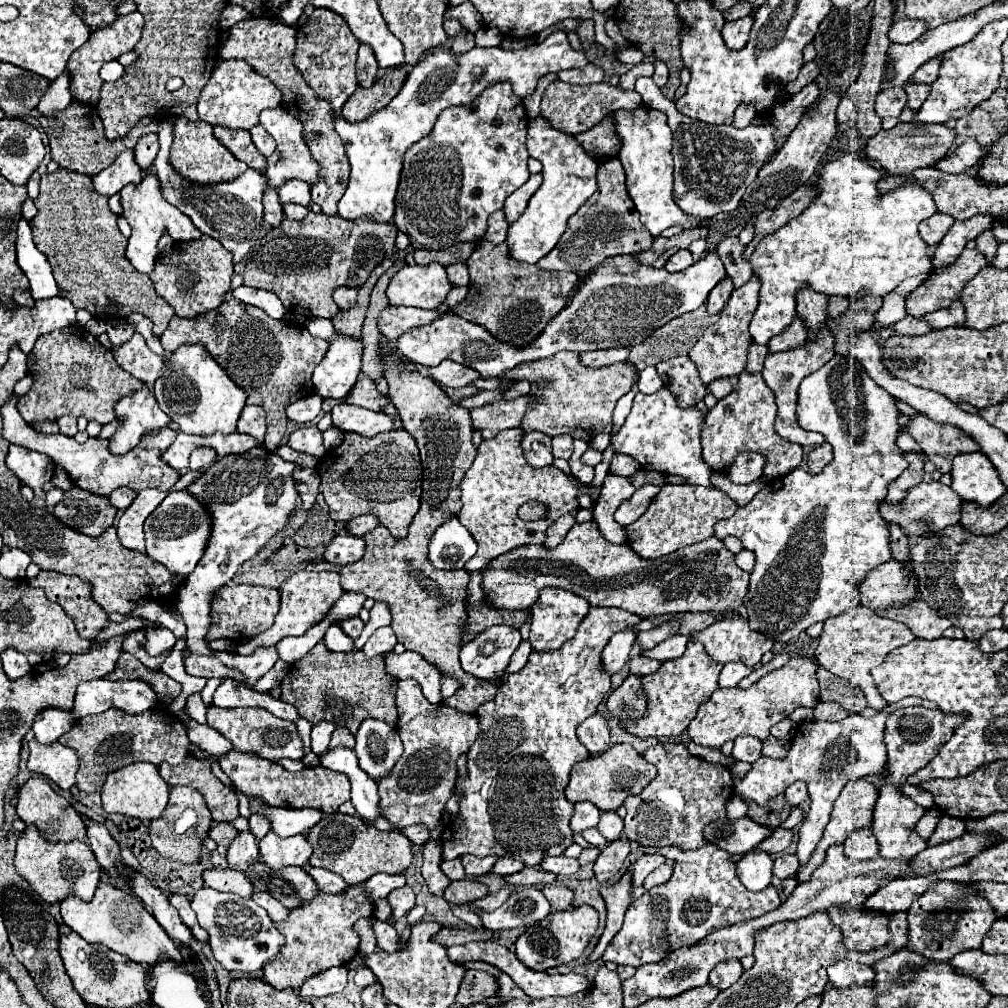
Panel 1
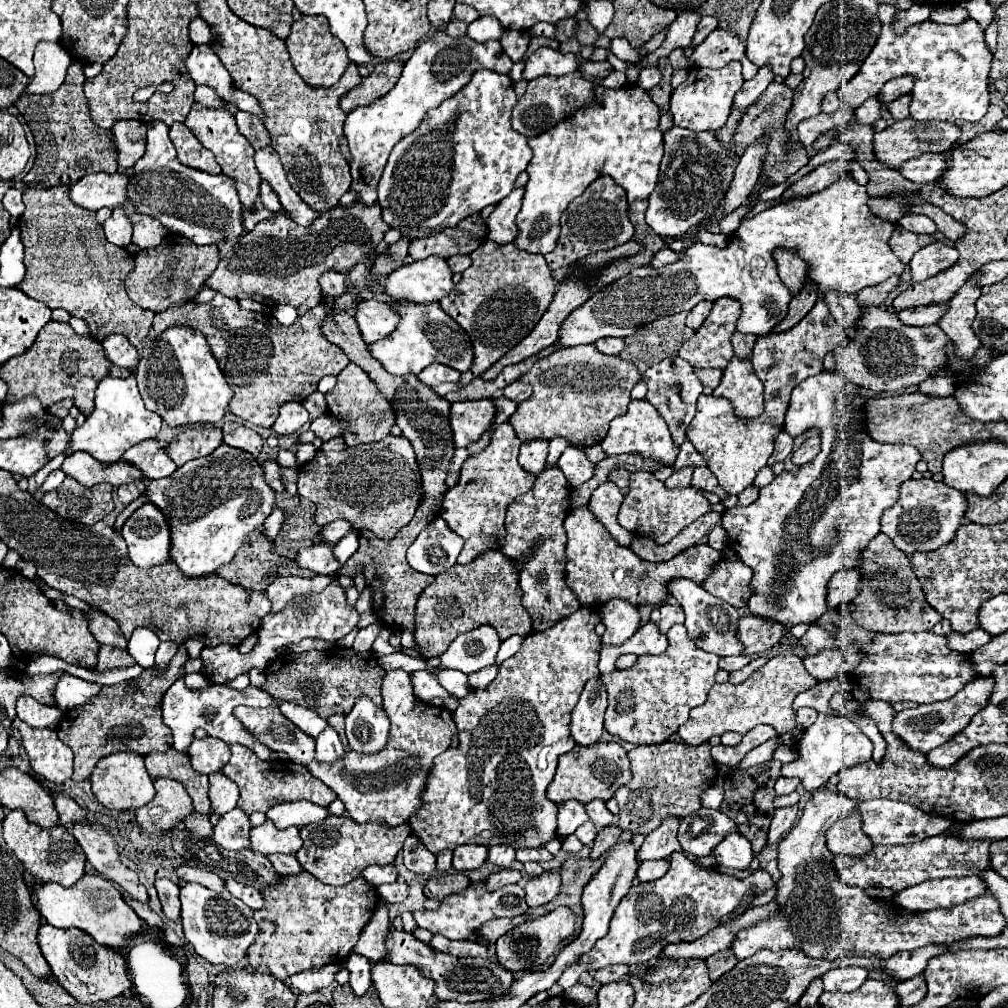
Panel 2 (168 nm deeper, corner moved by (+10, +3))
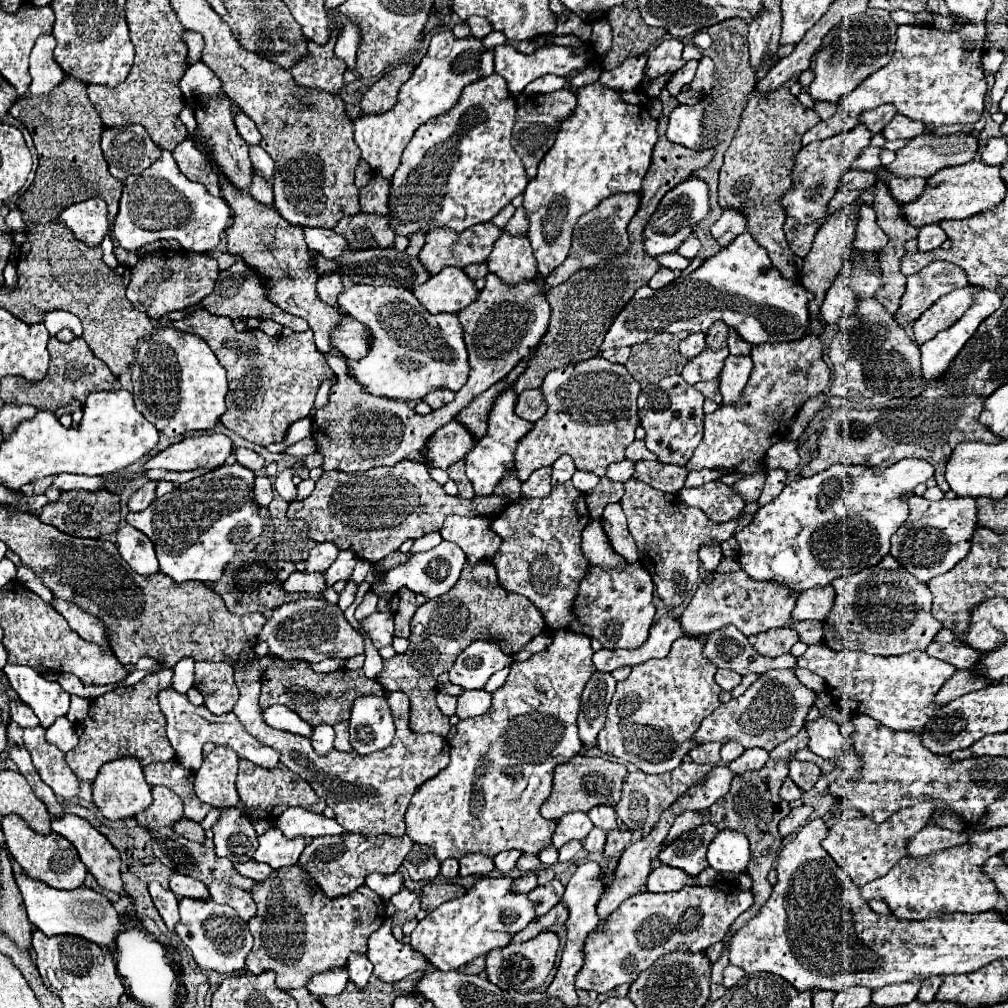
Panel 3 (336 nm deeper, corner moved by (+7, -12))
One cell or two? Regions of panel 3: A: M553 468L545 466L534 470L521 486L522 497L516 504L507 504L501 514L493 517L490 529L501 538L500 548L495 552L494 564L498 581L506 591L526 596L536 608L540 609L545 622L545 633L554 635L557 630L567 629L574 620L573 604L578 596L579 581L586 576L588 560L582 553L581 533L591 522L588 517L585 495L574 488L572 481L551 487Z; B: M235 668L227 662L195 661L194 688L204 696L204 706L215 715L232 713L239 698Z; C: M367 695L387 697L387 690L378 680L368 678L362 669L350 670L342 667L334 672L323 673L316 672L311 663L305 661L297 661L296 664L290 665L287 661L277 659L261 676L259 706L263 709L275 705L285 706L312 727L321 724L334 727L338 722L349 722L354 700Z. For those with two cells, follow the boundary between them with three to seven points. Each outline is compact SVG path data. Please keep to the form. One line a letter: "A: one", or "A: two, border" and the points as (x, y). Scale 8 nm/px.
A: two, border (551, 487), (549, 492), (543, 497), (523, 497)
B: one
C: one

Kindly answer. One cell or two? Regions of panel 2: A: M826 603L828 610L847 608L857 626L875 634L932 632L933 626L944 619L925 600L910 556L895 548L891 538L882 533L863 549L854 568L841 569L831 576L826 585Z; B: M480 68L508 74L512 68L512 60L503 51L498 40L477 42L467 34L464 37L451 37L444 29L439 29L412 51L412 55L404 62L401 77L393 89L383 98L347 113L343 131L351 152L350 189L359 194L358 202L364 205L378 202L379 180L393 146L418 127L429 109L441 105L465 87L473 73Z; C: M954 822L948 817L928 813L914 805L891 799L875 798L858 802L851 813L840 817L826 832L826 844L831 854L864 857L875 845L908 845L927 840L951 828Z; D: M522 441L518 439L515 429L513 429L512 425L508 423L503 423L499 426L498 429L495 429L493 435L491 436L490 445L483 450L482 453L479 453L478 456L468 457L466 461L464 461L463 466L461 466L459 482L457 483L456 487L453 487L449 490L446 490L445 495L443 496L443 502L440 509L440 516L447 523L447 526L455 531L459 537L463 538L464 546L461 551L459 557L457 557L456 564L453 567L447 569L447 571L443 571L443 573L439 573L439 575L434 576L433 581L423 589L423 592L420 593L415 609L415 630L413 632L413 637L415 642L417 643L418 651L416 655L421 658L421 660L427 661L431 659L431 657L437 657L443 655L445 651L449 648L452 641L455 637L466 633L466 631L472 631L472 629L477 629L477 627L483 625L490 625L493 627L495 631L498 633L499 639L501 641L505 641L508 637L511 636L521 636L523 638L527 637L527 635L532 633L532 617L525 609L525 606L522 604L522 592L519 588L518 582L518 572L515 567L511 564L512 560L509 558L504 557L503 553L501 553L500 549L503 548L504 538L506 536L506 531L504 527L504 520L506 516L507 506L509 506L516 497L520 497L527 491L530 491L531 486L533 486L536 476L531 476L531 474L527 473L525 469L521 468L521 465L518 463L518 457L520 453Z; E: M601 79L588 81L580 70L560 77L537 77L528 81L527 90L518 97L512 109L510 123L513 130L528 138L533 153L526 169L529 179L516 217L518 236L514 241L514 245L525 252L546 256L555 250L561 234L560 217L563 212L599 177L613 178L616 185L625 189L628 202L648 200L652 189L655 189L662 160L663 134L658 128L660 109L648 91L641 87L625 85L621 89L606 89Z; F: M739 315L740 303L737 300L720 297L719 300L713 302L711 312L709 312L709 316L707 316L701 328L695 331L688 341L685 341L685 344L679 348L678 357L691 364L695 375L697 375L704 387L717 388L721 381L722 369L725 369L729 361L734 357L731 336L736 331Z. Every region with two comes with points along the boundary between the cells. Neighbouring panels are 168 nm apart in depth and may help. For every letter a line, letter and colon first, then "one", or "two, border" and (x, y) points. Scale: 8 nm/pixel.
A: two, border (854, 568), (860, 574), (857, 592), (851, 600), (842, 606)
B: one
C: two, border (857, 807), (857, 812), (861, 817), (862, 830), (874, 845)
D: two, border (499, 550), (494, 548), (488, 549), (465, 564), (456, 563)
E: two, border (592, 82), (592, 103), (587, 103), (574, 110), (541, 134), (528, 138)
F: two, border (694, 368), (715, 367), (721, 369)

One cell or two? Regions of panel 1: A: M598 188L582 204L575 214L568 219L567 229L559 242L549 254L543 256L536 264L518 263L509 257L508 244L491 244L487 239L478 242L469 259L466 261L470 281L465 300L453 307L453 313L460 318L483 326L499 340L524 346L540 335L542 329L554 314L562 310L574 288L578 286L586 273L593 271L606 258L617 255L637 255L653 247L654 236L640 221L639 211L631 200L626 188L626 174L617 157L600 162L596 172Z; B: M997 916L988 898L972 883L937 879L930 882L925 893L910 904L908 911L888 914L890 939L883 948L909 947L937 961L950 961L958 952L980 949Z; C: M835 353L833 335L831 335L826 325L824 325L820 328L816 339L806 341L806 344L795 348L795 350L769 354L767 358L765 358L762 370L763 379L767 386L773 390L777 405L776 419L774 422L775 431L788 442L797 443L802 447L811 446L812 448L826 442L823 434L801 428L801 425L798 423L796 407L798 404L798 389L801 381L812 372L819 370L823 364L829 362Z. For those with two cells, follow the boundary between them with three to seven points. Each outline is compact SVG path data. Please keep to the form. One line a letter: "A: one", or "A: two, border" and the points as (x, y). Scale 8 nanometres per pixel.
A: two, border (535, 266), (546, 270), (570, 270), (580, 278)
B: two, border (908, 911), (908, 929), (906, 946)
C: one

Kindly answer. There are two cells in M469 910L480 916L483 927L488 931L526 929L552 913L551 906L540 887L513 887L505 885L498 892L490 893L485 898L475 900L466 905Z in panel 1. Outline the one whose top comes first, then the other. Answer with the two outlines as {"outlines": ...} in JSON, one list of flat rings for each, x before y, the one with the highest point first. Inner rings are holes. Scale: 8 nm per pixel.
{"outlines":[[[505,885,503,889,498,890,498,892,490,893,485,898,480,898,480,900,475,900,475,902,470,902,466,906,472,912,493,912,493,909,497,909,501,906,510,894,514,891,515,887,513,885]],[[516,887,509,898,493,912,476,911,488,931,526,929,552,913,540,887]]]}

